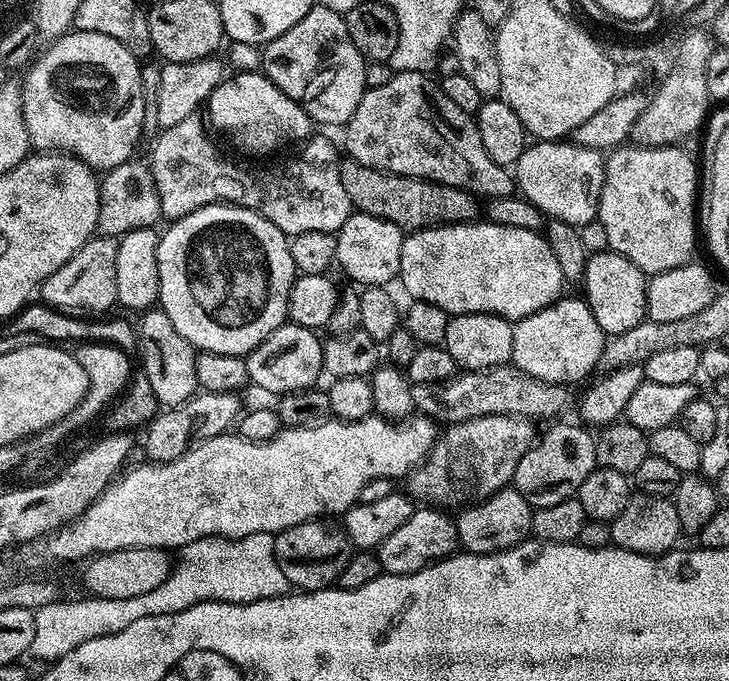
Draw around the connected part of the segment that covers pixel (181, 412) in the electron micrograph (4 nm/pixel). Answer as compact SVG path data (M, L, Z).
M197 391L196 395L191 396L185 404L179 404L177 408L165 409L157 413L155 419L146 426L144 434L144 452L149 461L167 462L178 458L176 448L182 448L186 452L193 443L192 435L196 432L195 439L211 440L214 436L225 435L228 428L237 423L241 415L241 397L234 392L206 392Z

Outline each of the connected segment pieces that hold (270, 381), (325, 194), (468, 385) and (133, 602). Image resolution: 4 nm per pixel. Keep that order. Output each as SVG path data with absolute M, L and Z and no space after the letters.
M291 322L278 326L278 330L270 333L252 352L244 357L244 365L248 371L248 379L257 384L264 392L283 394L311 389L316 379L322 376L324 363L321 337L313 329L303 328Z
M196 114L187 116L178 122L178 126L163 129L159 133L161 136L152 144L152 181L160 203L160 214L165 221L182 218L204 204L237 204L239 208L249 208L262 218L274 222L278 230L291 238L298 234L310 234L310 230L335 234L346 222L346 218L352 215L354 209L350 198L346 198L346 189L343 188L340 177L341 153L338 148L336 153L335 146L326 137L316 134L304 140L298 148L300 153L281 164L272 164L269 168L243 168L242 165L227 160L216 149L215 142L208 137L209 129L205 121L200 121L198 117Z
M507 364L482 371L462 370L441 383L411 383L411 402L421 415L442 424L490 414L538 420L560 413L568 402L567 392L565 385L548 384L544 380L534 379L516 365Z
M266 532L229 538L226 536L207 536L201 540L195 540L193 544L187 544L179 553L180 561L175 561L174 567L169 571L168 577L162 586L150 590L150 594L138 594L138 598L102 598L89 595L88 600L67 600L61 598L55 604L42 606L34 612L34 642L32 643L31 655L36 655L44 662L55 662L70 650L74 650L82 642L90 642L90 638L98 638L106 634L114 634L130 622L138 622L138 618L146 618L163 612L181 612L195 604L201 604L207 600L221 600L231 604L249 604L266 598L283 596L289 591L290 585L286 574L276 561L276 555L272 553L273 537Z

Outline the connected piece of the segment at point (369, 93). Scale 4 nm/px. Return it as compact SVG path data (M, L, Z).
M396 72L386 86L368 88L362 102L358 102L358 110L354 110L343 129L343 151L362 166L370 166L374 170L432 180L436 184L463 188L481 197L484 195L484 198L513 195L517 191L515 175L486 154L475 119L464 112L462 106L454 106L454 102L444 97L430 77L422 72Z

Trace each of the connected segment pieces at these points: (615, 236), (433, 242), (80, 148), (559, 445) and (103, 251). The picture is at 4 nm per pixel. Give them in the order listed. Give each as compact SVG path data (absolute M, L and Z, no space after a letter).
M635 142L615 149L605 159L598 218L602 226L606 226L609 249L634 262L634 266L646 274L665 272L693 259L696 176L688 168L676 169L668 165L688 164L691 160L684 146L667 144L648 148Z
M491 222L480 223L437 224L409 231L405 235L398 280L399 283L404 283L412 300L437 304L449 314L489 312L515 322L561 299L560 287L565 287L566 281L562 270L558 270L558 258L554 258L554 250L540 232Z
M69 30L47 47L44 53L41 51L27 65L20 84L22 114L29 145L36 150L67 152L70 156L77 156L93 170L107 170L133 159L135 152L132 151L144 128L146 107L140 77L141 61L126 50L122 42L114 42L114 38L106 38L106 34L97 32Z
M579 423L556 424L542 432L522 454L513 472L511 487L518 490L533 509L554 506L554 502L571 500L586 478L598 466L593 433Z
M93 235L38 289L38 296L51 308L69 314L104 314L107 308L116 308L116 283L114 282L114 258L118 254L116 240L110 236Z

